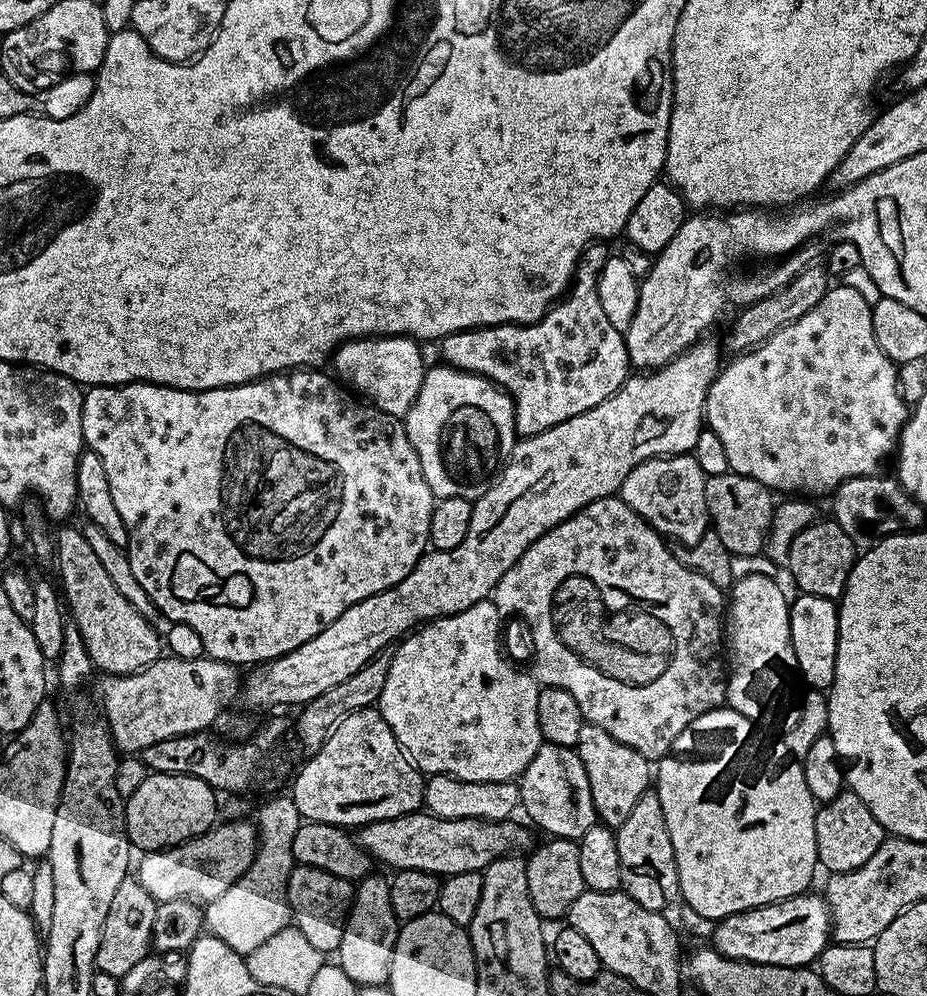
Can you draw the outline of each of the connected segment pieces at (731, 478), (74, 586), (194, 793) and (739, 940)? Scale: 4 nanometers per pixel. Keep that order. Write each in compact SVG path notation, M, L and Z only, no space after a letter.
M729 470L726 474L714 474L704 482L708 519L711 527L722 538L722 546L733 556L758 556L765 551L768 531L772 525L774 507L773 489L754 478Z
M64 528L57 536L54 536L54 561L60 567L60 584L62 589L62 600L66 605L67 615L71 623L80 631L82 642L90 654L93 665L97 669L101 668L101 673L110 676L125 676L131 672L141 672L146 666L150 666L154 661L160 659L162 655L162 636L152 629L153 623L145 616L138 614L122 594L118 594L118 586L110 582L110 574L106 574L106 569L102 567L102 562L98 562L98 557L94 555L94 549L90 547L90 542L86 542L83 531L77 528Z
M151 773L124 806L124 825L128 828L128 839L137 849L145 853L158 852L192 840L207 832L217 823L217 793L206 782L193 776Z
M812 895L791 896L715 921L713 928L716 929L712 932L711 947L726 960L745 960L748 964L802 968L819 961L830 943L828 904L823 895Z

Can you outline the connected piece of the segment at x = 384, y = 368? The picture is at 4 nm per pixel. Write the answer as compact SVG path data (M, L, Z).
M365 336L340 345L330 364L336 367L335 375L353 393L359 394L378 410L403 418L414 398L418 398L418 390L426 375L426 363L420 348L421 345L410 336Z

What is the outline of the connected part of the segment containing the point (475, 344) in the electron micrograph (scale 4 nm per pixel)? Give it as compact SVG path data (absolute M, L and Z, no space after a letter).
M604 242L584 247L566 295L542 319L532 324L467 328L439 341L445 365L484 376L511 396L517 437L550 430L550 426L598 406L598 402L613 396L630 375L624 333L606 318L598 299L598 278L610 255L608 247Z

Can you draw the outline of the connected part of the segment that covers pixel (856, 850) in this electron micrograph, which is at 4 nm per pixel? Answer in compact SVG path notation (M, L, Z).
M851 790L839 792L828 804L820 804L816 809L814 822L814 838L816 839L816 858L825 873L849 872L858 870L858 866L866 866L874 855L874 850L882 846L886 833L878 818L870 814L866 802L858 798Z

